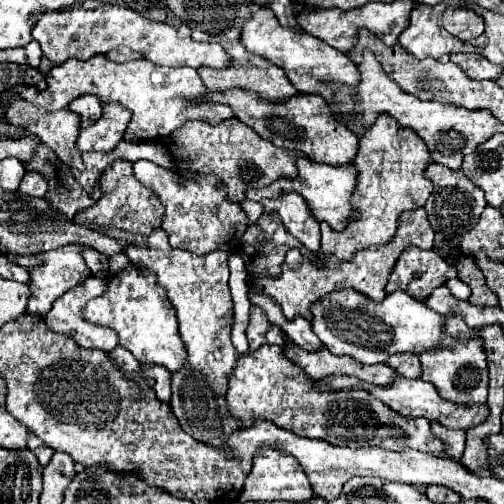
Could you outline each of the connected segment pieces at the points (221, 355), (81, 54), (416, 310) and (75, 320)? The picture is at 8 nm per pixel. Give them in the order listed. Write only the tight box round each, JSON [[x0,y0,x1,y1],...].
[[99,228,239,456],[33,6,231,68],[311,290,455,364],[45,276,119,352]]

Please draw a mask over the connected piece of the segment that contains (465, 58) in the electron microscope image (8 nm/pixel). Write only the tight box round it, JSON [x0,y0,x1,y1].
[451,52,503,80]

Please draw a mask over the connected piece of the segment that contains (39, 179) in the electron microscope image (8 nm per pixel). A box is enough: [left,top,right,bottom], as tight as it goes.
[19,172,47,198]

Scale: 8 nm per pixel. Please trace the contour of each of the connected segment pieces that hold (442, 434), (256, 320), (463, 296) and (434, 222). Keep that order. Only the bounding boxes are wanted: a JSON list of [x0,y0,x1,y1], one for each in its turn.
[[431,422,465,460],[245,308,269,354],[446,277,471,300],[425,162,487,242]]

